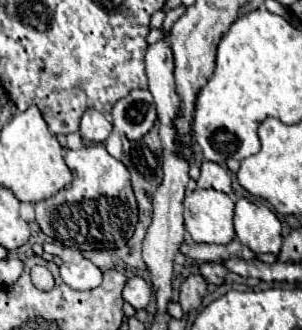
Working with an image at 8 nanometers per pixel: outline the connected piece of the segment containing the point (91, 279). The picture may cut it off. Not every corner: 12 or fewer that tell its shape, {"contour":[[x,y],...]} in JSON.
{"contour":[[89,259],[63,263],[61,279],[71,289],[95,289],[101,271]]}

